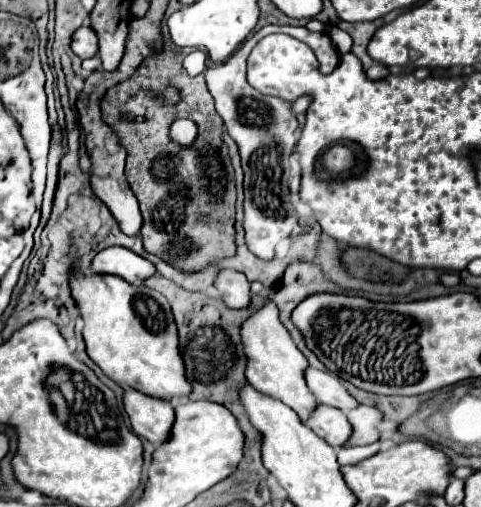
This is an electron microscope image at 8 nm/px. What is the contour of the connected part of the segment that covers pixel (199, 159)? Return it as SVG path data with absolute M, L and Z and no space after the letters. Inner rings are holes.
M164 21L164 51L146 59L138 71L112 87L102 99L104 121L118 131L122 145L126 145L126 179L140 203L144 219L142 239L144 249L158 255L168 265L184 273L198 273L216 265L224 257L236 255L234 241L234 169L230 165L228 149L222 143L224 123L214 109L214 99L206 87L204 77L190 77L182 67L184 57L192 49L174 45L168 37ZM166 85L172 85L180 93L178 105L166 105L160 101ZM124 115L146 115L146 123L126 121ZM178 117L196 121L200 127L194 147L182 149L168 139L170 123ZM218 181L222 193L210 193L210 183Z

